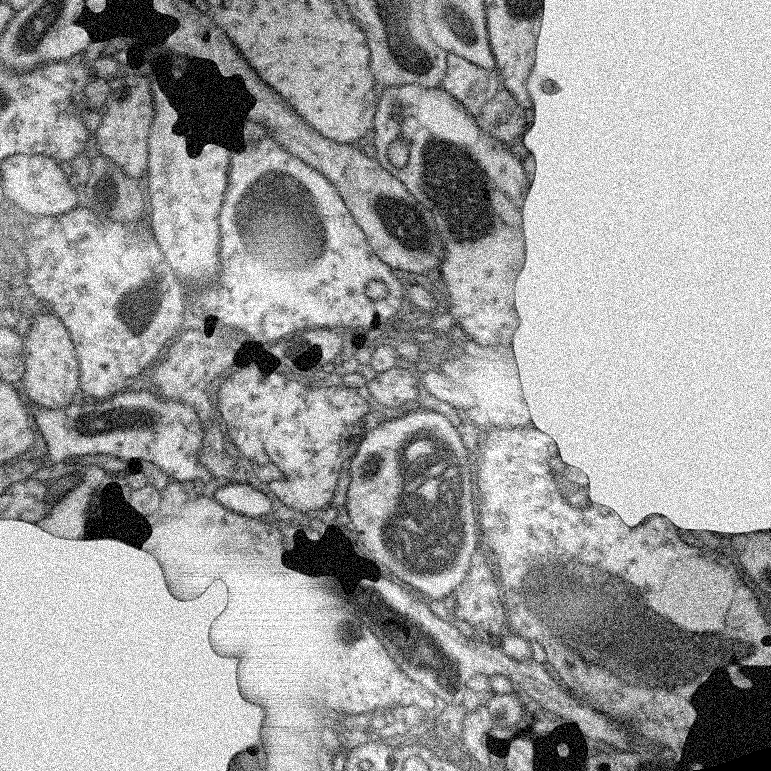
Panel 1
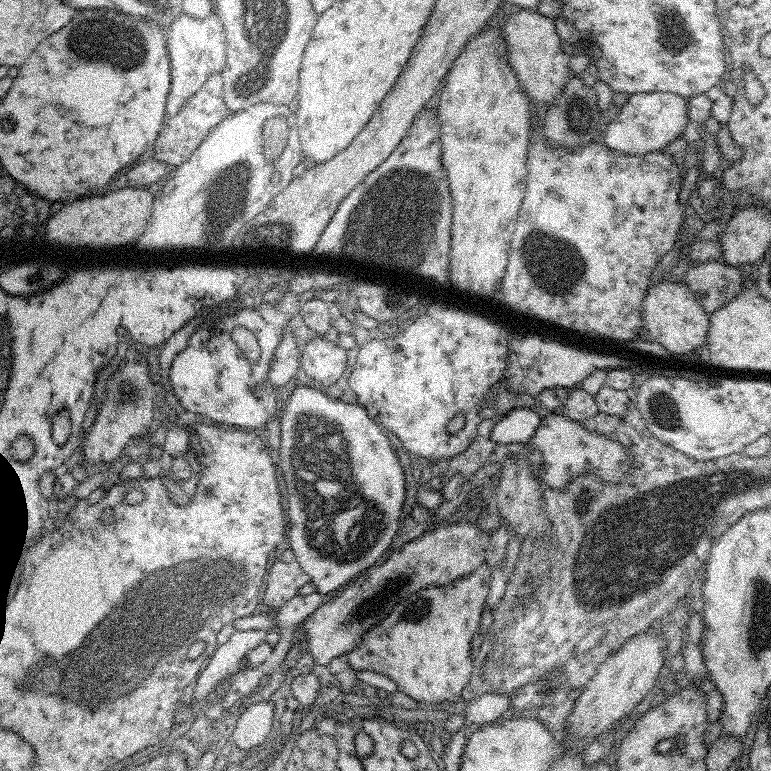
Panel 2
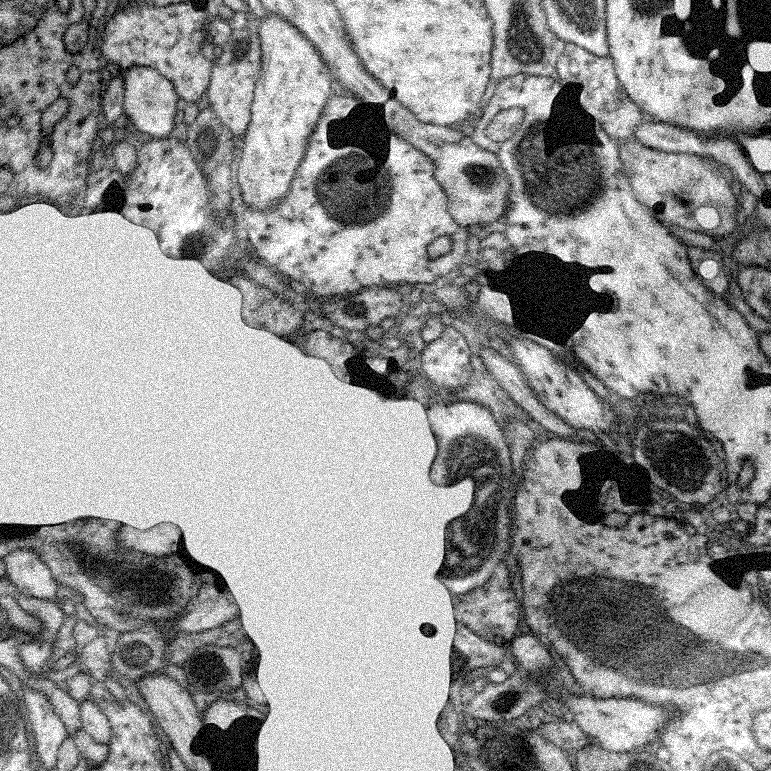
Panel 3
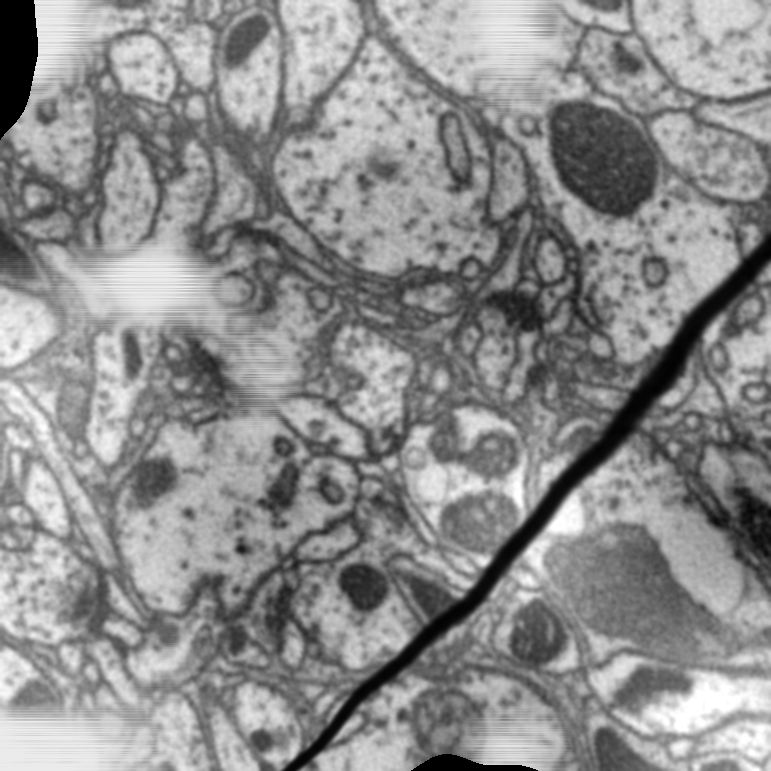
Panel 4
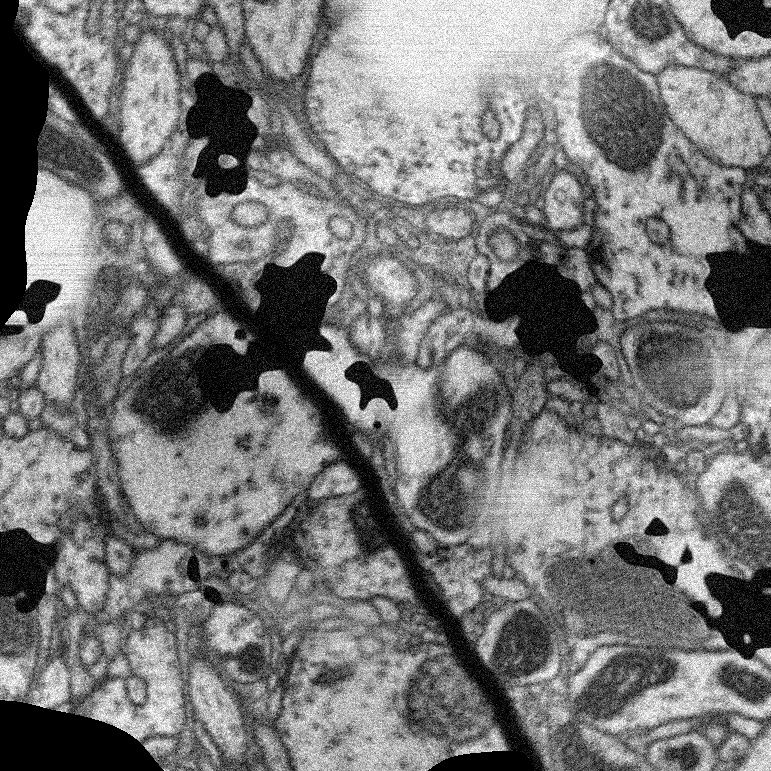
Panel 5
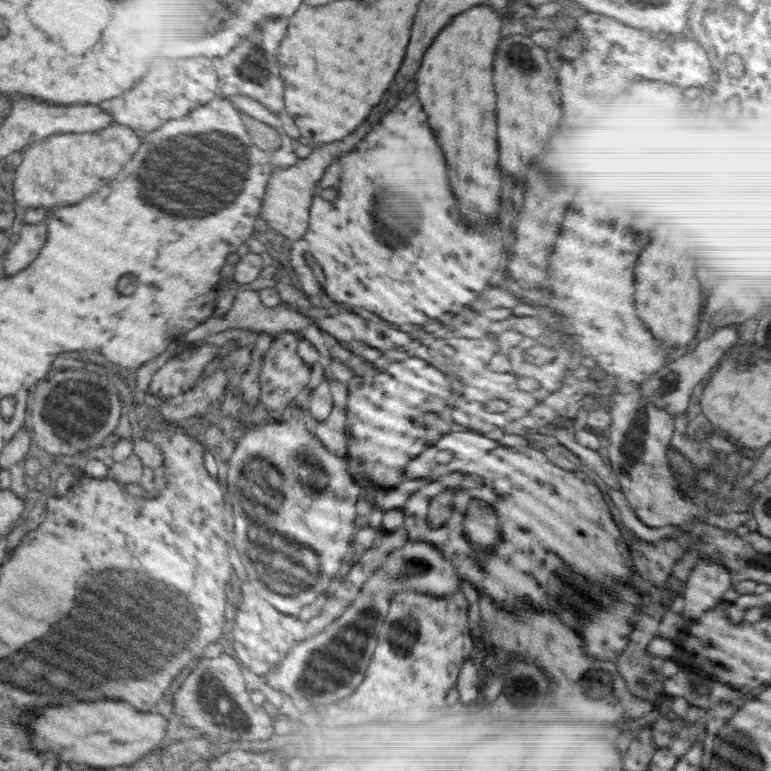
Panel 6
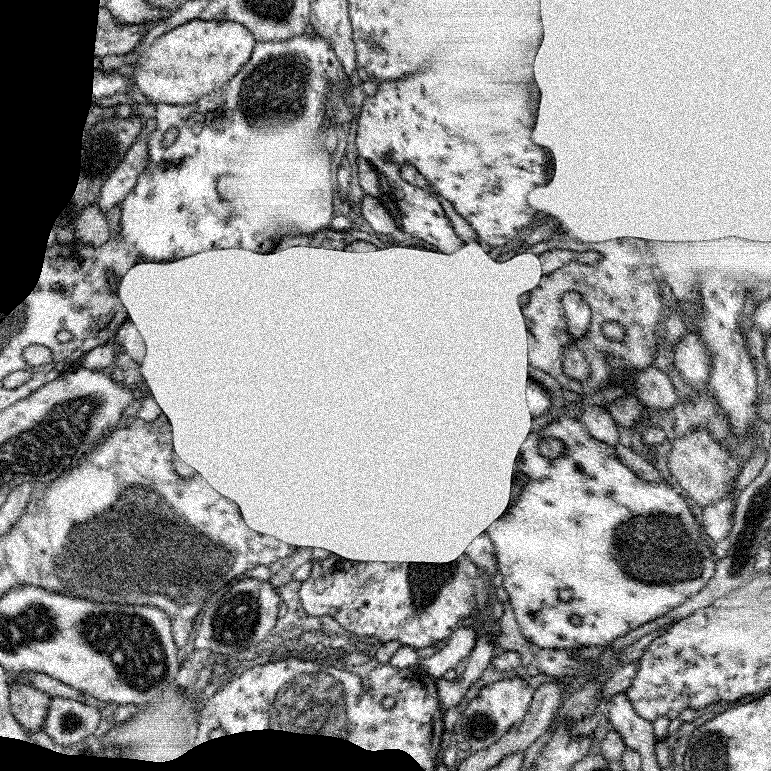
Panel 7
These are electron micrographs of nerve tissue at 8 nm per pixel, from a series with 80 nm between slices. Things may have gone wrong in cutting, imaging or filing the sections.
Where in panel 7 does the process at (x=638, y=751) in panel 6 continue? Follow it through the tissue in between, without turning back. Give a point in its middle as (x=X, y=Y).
(x=716, y=653)

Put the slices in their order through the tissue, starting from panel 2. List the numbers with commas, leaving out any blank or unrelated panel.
2, 1, 3, 6, 4, 5, 7

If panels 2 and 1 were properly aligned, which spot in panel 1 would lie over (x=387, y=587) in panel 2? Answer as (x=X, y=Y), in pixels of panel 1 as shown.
(x=380, y=606)

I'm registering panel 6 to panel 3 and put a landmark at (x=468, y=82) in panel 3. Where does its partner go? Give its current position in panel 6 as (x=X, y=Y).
(x=305, y=101)

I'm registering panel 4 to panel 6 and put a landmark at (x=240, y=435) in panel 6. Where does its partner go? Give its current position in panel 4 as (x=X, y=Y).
(x=523, y=412)

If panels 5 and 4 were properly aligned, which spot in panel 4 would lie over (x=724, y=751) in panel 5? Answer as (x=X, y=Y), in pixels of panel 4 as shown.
(x=758, y=766)

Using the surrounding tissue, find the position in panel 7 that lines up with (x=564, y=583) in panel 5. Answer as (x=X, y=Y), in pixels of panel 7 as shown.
(x=223, y=559)

